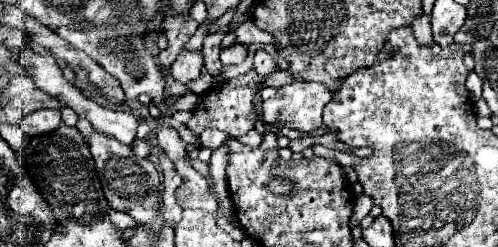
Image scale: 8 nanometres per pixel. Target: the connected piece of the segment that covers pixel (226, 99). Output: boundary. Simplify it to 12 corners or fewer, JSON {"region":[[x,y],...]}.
{"region":[[255,70],[201,94],[193,134],[218,128],[246,134],[257,120],[255,96],[263,76]]}

